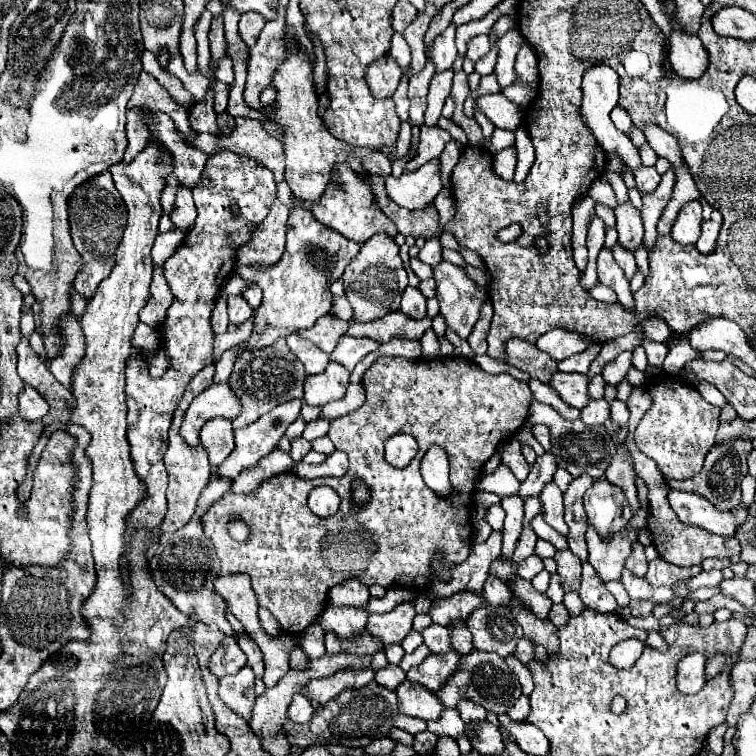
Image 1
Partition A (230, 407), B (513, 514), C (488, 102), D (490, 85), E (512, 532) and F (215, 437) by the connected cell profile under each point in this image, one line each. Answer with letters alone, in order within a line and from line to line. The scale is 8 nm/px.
A
B E
C
D
F

